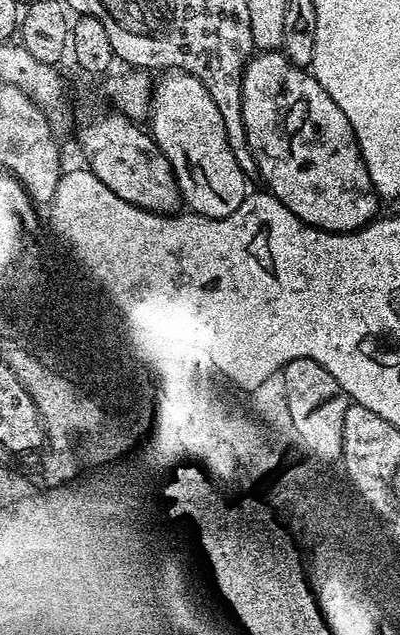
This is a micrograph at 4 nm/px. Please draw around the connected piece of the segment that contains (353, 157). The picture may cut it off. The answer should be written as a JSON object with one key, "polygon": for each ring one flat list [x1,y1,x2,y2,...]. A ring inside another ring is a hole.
{"polygon":[[262,50,245,64,241,88,243,125,249,151,257,162,256,174,265,178,269,186,266,188,285,203,291,213,323,231,355,231,378,214,379,196,373,189,353,125,347,119,347,113,325,92,313,74,304,67,297,67,280,50]]}

